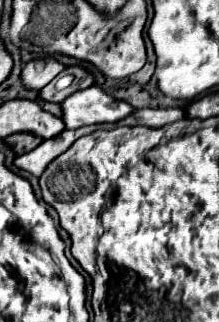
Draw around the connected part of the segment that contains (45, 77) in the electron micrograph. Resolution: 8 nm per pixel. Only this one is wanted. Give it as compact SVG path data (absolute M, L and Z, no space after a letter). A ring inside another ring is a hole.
M47 57L47 59L35 59L35 61L29 61L23 71L21 71L21 83L25 89L33 89L33 91L39 91L43 89L53 77L57 77L65 67Z

